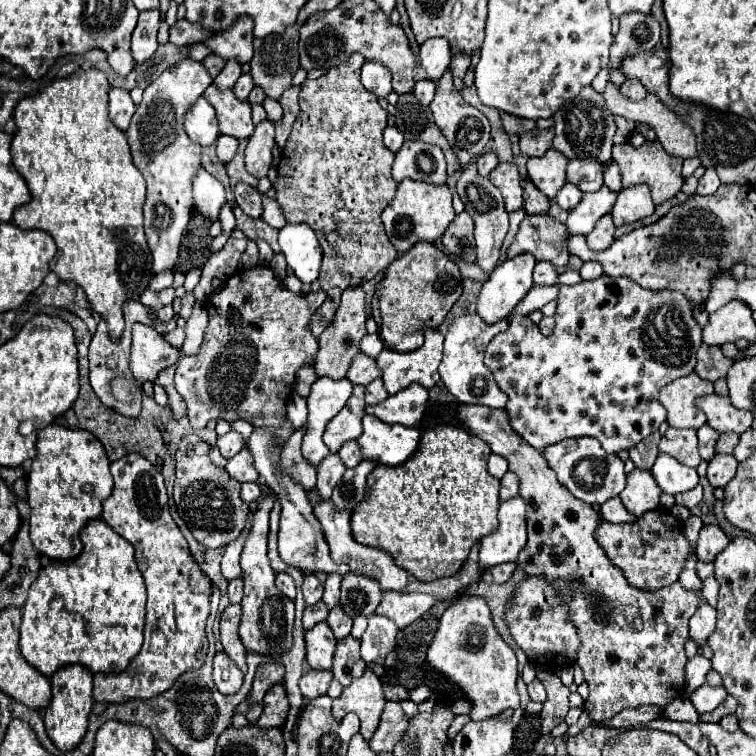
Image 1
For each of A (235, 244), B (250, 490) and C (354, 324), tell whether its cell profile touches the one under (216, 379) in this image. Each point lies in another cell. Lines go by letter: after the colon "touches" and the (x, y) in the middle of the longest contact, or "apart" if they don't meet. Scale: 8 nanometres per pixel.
A: touches (232, 273)
B: apart
C: touches (316, 350)

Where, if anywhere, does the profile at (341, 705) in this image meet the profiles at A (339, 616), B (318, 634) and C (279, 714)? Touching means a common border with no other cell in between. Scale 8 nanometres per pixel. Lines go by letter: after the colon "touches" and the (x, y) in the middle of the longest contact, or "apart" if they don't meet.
A: apart
B: apart
C: apart

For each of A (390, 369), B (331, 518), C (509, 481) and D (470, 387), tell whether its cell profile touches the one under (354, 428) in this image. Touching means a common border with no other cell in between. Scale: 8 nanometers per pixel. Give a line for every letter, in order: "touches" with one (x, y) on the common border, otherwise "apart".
A: apart
B: apart
C: apart
D: apart

